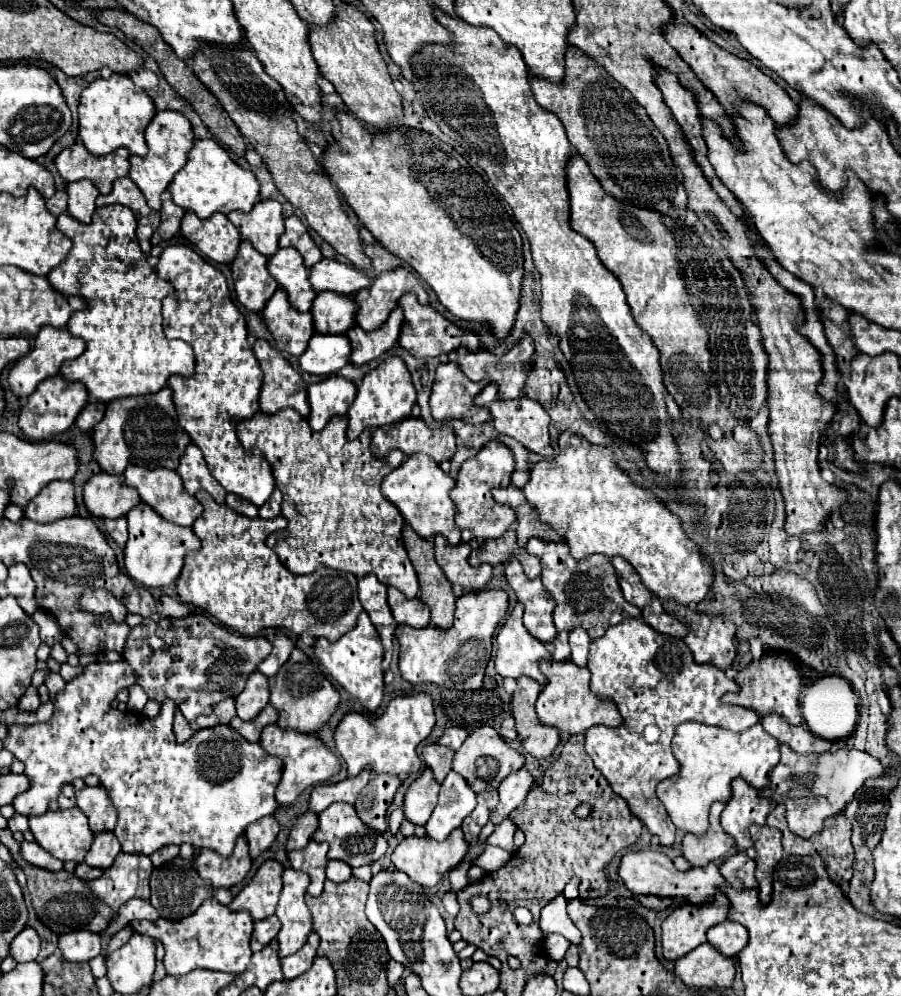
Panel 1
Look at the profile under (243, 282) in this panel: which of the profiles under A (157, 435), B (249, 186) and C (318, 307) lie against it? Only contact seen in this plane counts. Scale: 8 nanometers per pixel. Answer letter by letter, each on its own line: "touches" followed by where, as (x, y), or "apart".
A: apart
B: apart
C: apart

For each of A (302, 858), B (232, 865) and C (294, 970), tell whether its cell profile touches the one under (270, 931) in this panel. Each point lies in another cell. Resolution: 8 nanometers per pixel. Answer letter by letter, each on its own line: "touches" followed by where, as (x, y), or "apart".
A: apart
B: apart
C: apart

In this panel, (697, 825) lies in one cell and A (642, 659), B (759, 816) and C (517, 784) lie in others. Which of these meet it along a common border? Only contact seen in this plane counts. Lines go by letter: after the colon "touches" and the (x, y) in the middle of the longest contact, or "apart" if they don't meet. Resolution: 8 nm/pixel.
A: touches (676, 760)
B: touches (745, 782)
C: apart

